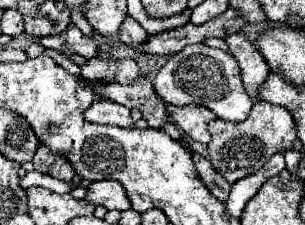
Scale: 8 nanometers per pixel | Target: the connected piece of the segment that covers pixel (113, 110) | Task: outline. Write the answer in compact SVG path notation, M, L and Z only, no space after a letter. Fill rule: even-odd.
M95 101L85 113L85 121L103 123L103 125L117 125L117 127L133 127L131 111L113 101Z

